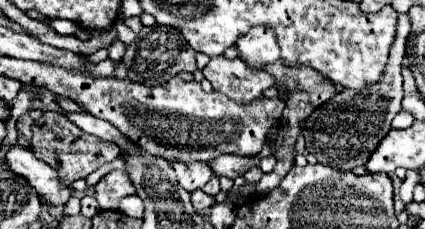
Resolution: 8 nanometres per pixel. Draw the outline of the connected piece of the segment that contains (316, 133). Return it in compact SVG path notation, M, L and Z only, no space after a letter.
M397 17L397 33L391 45L387 67L381 75L381 81L363 87L363 89L341 89L333 99L317 107L305 119L305 143L307 151L317 157L319 163L335 167L339 171L351 171L353 167L365 165L365 159L373 153L373 147L381 143L381 139L389 133L393 115L401 109L403 99L403 79L401 79L401 61L405 57L405 41L409 35L409 17Z

